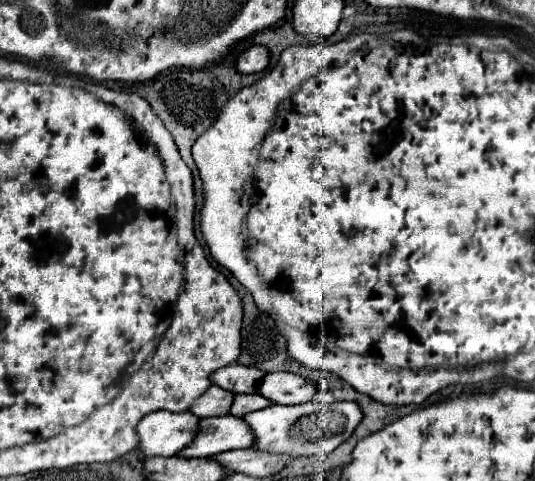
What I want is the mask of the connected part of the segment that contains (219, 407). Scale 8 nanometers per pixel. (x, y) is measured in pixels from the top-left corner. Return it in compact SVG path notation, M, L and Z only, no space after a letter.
M210 385L206 389L206 393L202 393L192 403L190 413L194 413L200 419L214 417L214 415L226 415L230 411L232 399L234 399L234 395L230 391L224 391L222 387L216 387L216 385Z

